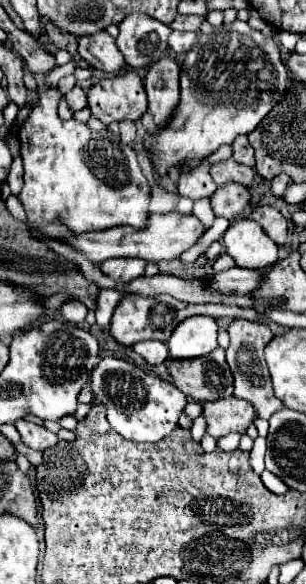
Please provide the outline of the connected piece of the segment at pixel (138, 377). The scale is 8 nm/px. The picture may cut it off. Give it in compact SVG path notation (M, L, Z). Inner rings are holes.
M103 357L89 379L95 403L105 405L109 425L129 441L155 443L167 437L175 427L187 403L187 397L169 381L143 371L137 365L117 357Z

